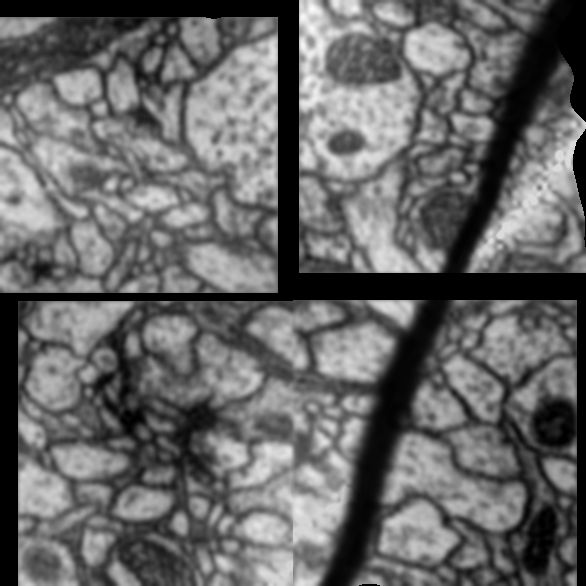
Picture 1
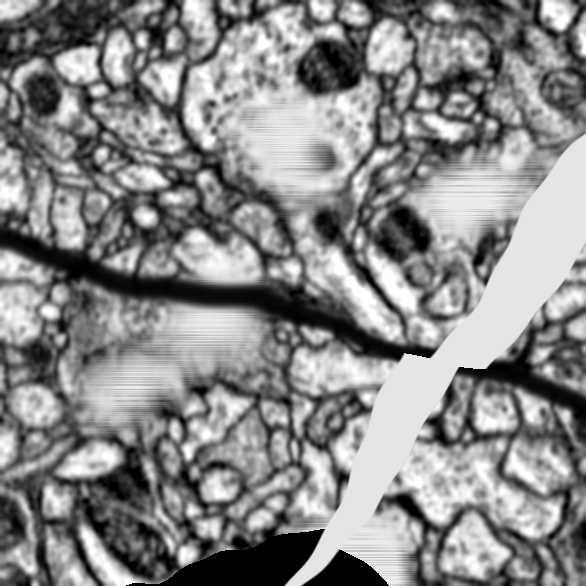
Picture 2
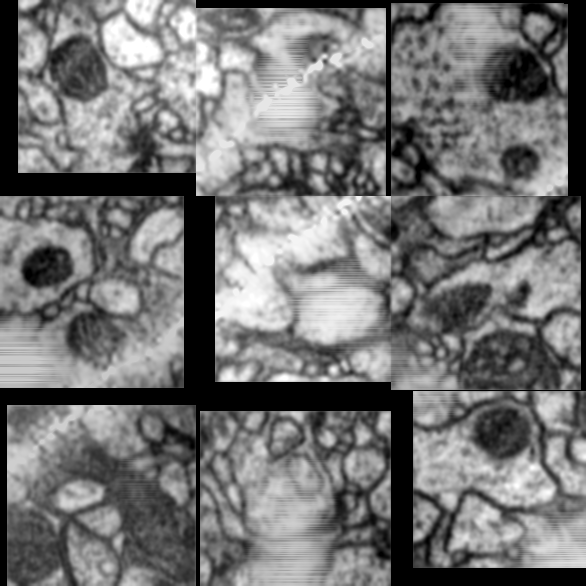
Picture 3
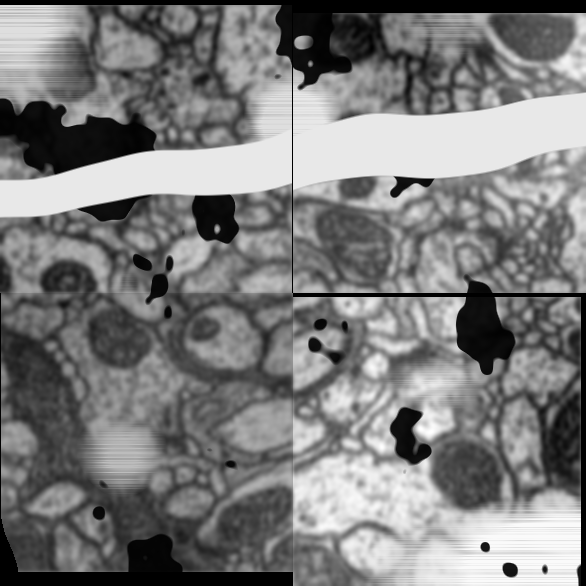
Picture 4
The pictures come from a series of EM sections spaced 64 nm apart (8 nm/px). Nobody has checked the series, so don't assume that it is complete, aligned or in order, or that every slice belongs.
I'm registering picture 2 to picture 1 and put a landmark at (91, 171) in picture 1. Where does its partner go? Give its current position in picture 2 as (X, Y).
(78, 148)

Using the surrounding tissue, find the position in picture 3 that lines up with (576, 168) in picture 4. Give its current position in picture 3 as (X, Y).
(380, 123)

